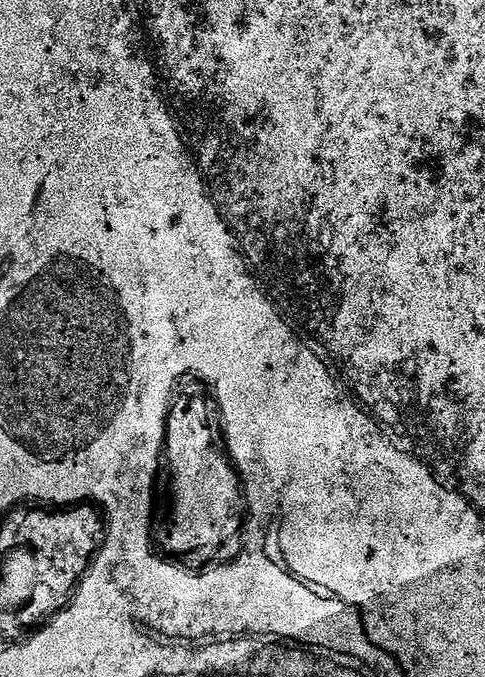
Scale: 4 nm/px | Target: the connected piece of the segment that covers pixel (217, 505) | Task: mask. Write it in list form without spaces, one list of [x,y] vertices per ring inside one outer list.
[[[192,383],[196,384],[188,384],[175,393],[168,413],[168,431],[162,460],[166,465],[166,472],[168,468],[168,488],[172,491],[172,513],[168,516],[168,525],[161,532],[159,529],[158,544],[163,550],[192,548],[196,556],[200,556],[200,548],[204,548],[204,552],[212,548],[212,552],[224,552],[224,556],[216,556],[216,562],[230,562],[239,556],[242,547],[242,533],[246,523],[244,494],[240,477],[237,476],[226,451],[222,424],[214,411],[213,401],[203,383]]]

